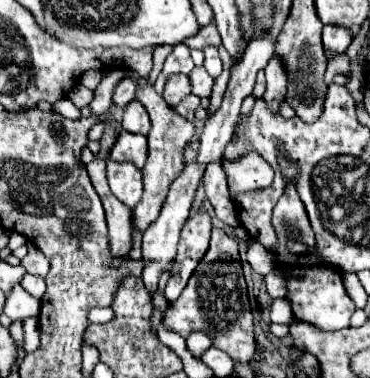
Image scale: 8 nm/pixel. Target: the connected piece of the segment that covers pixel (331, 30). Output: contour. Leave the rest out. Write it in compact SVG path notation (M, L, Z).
M323 27L323 49L325 53L345 53L347 47L351 45L351 37L349 33L345 33L345 29L341 27Z

